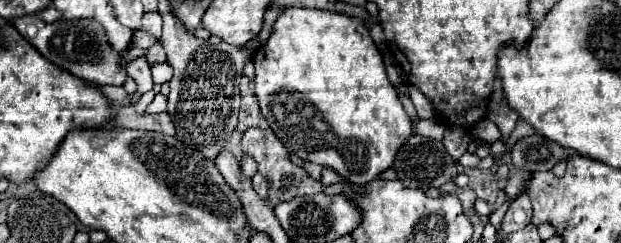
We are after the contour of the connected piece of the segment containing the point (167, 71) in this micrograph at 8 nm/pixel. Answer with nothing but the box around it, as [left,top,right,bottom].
[150,63,172,83]

